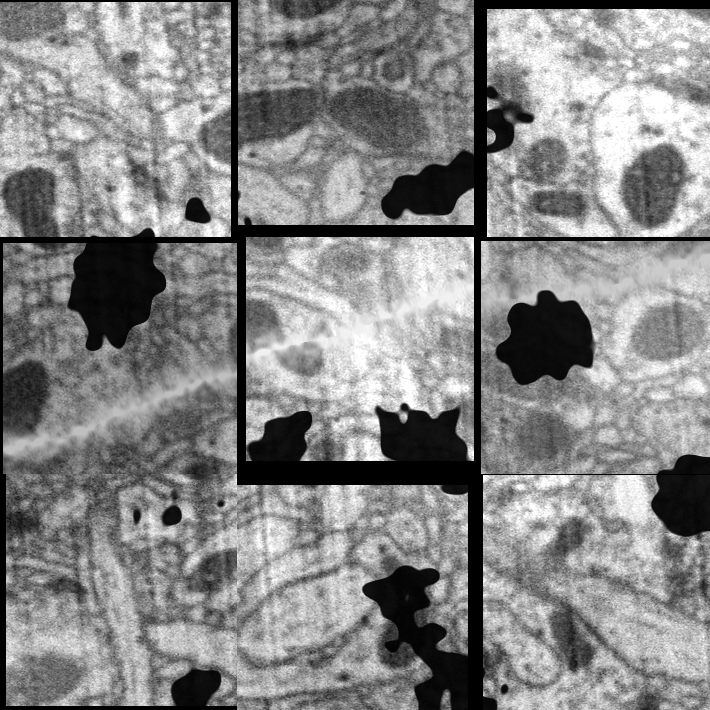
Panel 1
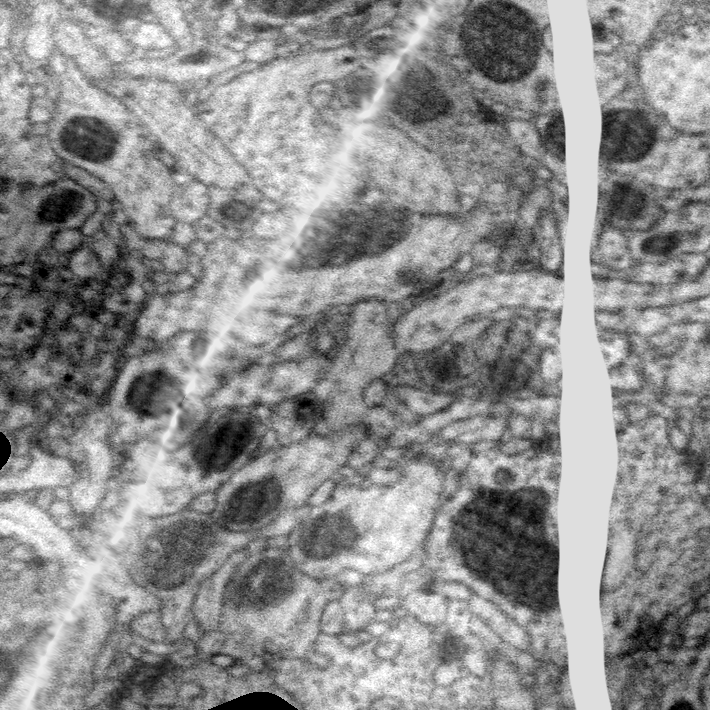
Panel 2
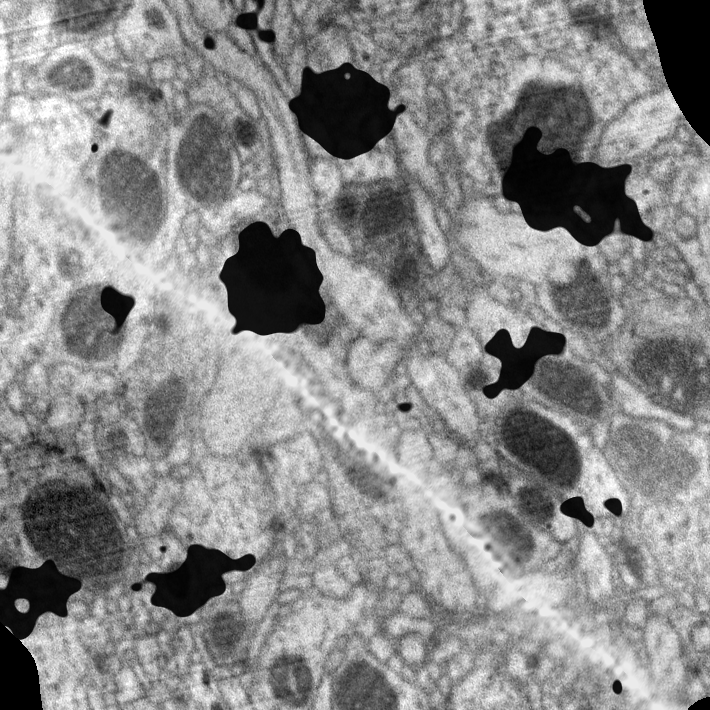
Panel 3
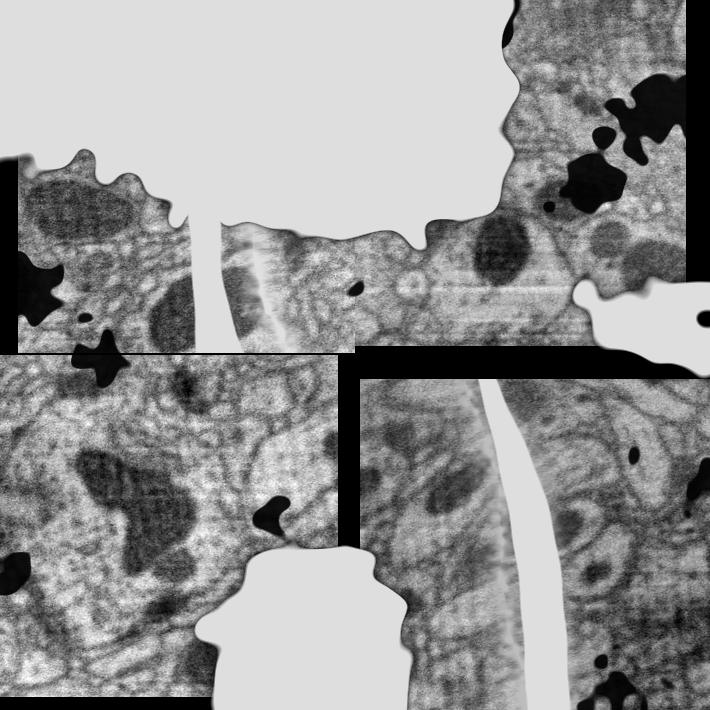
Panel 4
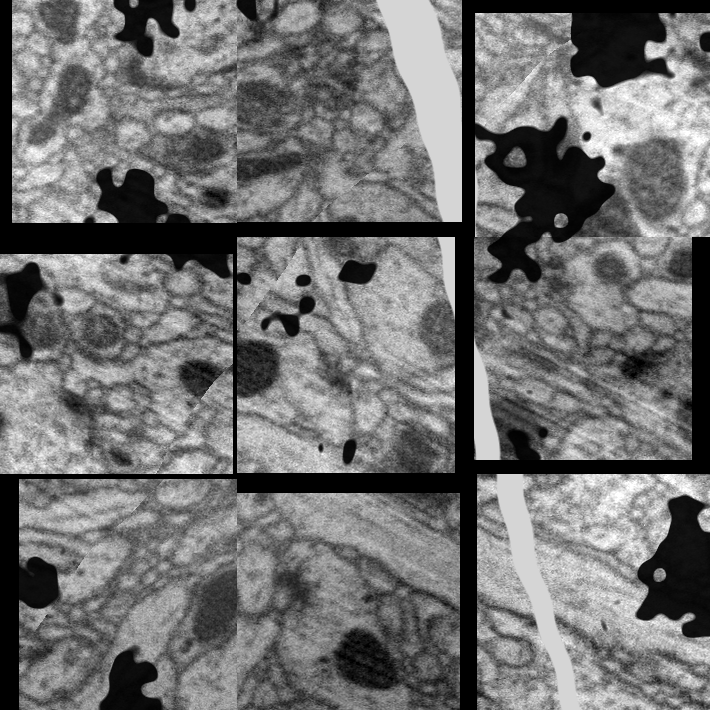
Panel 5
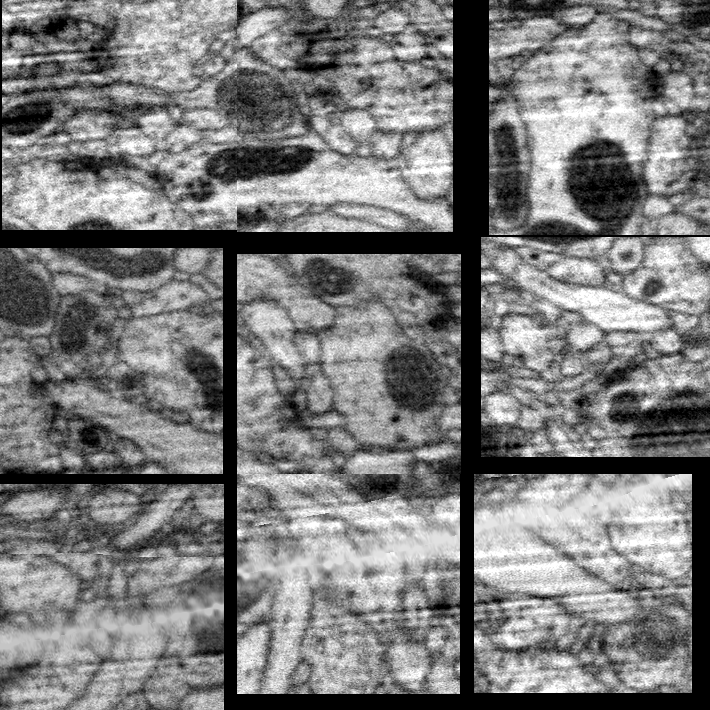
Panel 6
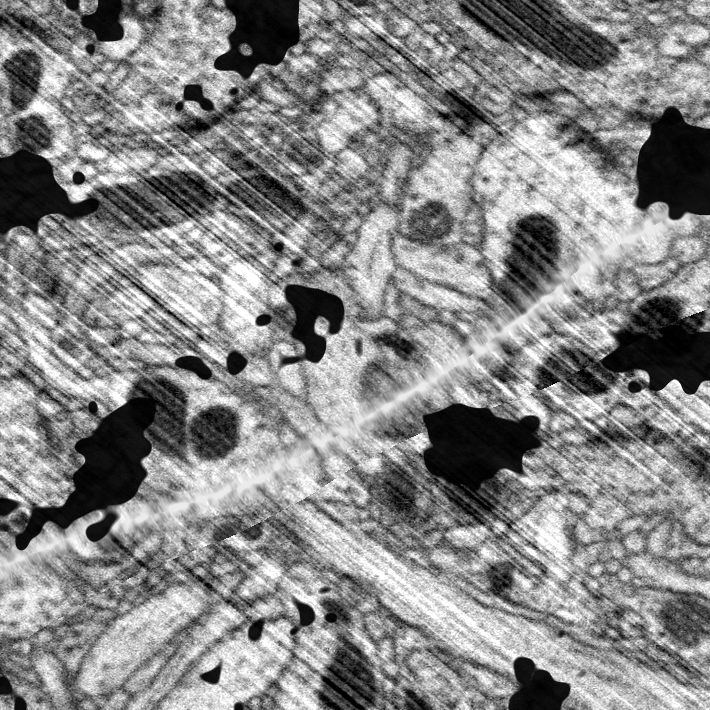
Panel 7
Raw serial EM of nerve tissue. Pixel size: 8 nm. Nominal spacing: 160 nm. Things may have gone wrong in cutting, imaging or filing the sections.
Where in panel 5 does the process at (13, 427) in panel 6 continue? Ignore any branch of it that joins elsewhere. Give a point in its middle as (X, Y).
(26, 429)

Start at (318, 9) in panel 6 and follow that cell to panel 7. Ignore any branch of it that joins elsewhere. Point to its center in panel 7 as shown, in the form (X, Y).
(336, 80)

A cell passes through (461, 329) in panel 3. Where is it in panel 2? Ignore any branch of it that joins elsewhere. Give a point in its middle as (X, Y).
(368, 356)

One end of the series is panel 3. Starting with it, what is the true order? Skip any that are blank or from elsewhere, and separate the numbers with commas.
3, 2, 4, 1, 7, 5, 6

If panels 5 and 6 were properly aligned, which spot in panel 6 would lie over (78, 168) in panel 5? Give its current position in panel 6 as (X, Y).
(66, 161)

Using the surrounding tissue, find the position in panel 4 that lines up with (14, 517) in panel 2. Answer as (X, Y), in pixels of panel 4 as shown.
(696, 412)

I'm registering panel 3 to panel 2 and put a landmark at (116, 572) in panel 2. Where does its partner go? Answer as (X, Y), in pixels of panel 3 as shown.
(696, 513)

